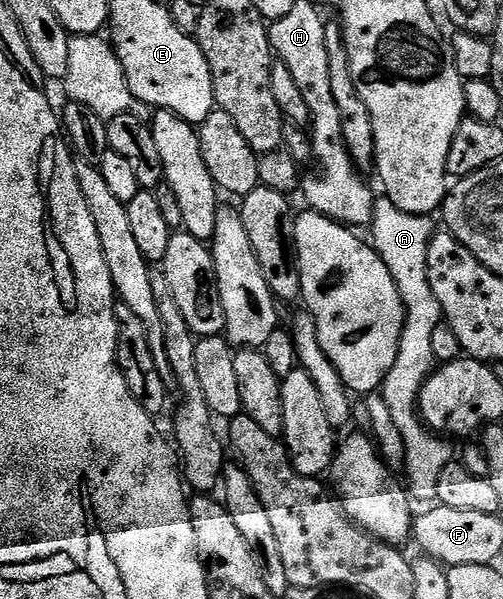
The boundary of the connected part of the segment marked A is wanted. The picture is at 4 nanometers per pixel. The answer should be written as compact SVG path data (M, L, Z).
M382 197L373 204L371 245L383 260L383 264L387 264L387 272L391 272L405 305L405 327L401 333L399 352L383 383L383 395L395 427L403 438L403 478L407 483L408 493L416 501L418 498L421 502L430 501L429 503L436 499L439 476L443 476L443 468L450 466L455 458L455 454L449 451L449 446L445 443L448 441L434 434L422 422L419 409L421 389L435 370L435 352L431 349L431 340L435 336L435 328L443 325L441 305L439 300L435 300L435 292L431 292L431 284L427 280L427 248L435 233L433 221L432 217L424 214L408 214L395 208L395 204L387 197Z

